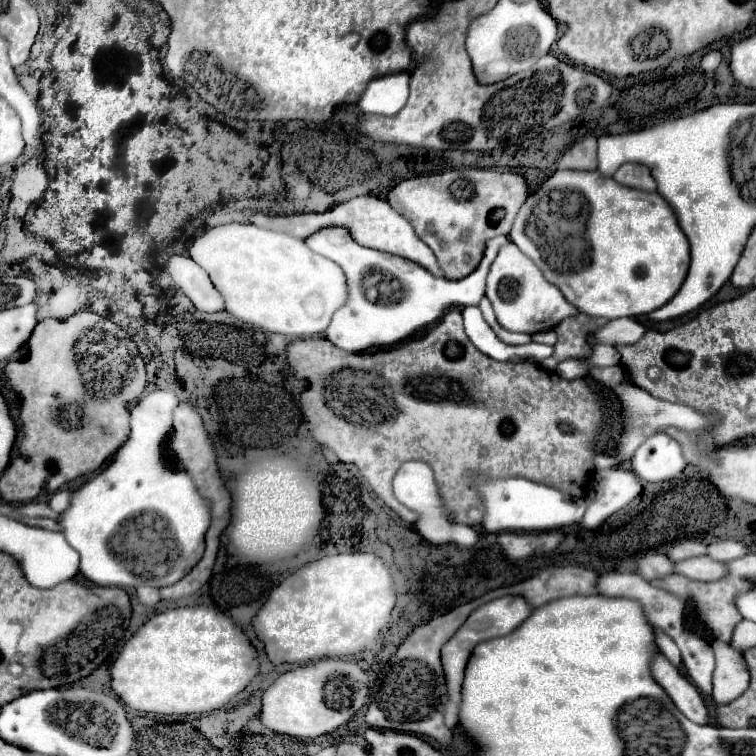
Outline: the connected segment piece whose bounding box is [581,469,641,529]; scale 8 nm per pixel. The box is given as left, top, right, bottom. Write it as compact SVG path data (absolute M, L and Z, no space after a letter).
M625 469L597 471L589 507L581 519L581 527L597 529L609 515L629 505L641 493L639 479Z

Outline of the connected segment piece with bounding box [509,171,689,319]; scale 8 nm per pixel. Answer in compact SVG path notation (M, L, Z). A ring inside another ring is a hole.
M571 171L567 181L563 177L563 183L561 173L549 177L545 183L545 193L563 191L565 187L581 193L589 203L589 215L583 233L583 239L589 243L589 259L585 255L585 259L579 259L577 263L575 255L563 257L559 251L557 263L543 259L543 251L537 249L537 241L525 233L527 219L535 209L535 193L519 209L509 239L529 259L535 261L545 279L559 287L571 305L589 317L635 317L663 307L677 293L689 269L689 243L669 203L659 193L647 193L619 185L601 173L579 171Z

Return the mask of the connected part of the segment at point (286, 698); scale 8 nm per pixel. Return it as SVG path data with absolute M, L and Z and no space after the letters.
M321 659L303 667L295 667L275 679L271 687L263 691L263 707L261 707L261 723L279 735L291 735L297 739L319 737L335 731L337 727L345 725L369 699L369 675L353 661L347 659Z

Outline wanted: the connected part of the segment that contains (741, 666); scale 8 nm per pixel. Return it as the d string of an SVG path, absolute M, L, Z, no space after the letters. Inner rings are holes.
M713 641L717 667L713 673L713 699L719 705L737 699L749 685L749 671L743 655L733 651L729 643Z

